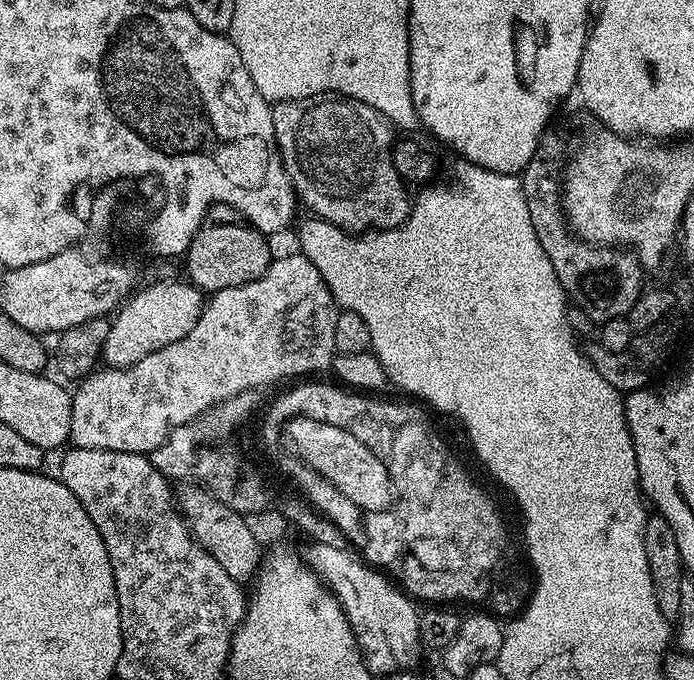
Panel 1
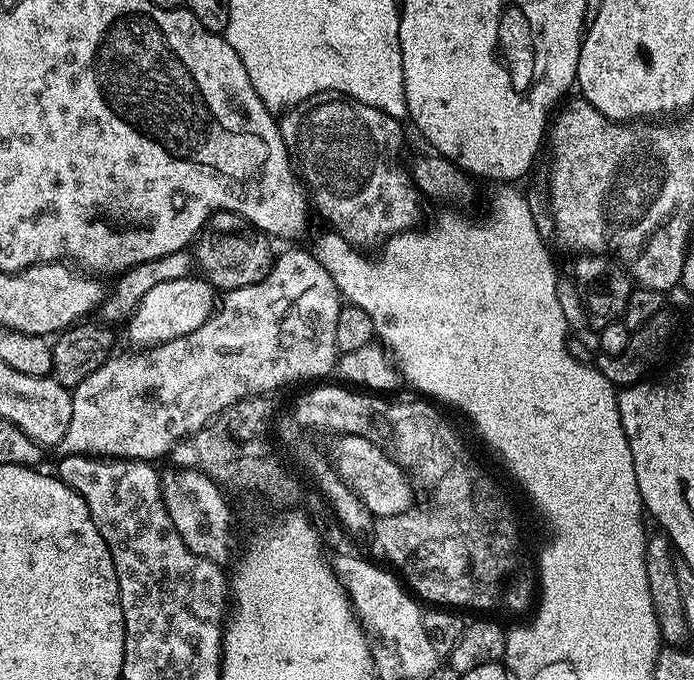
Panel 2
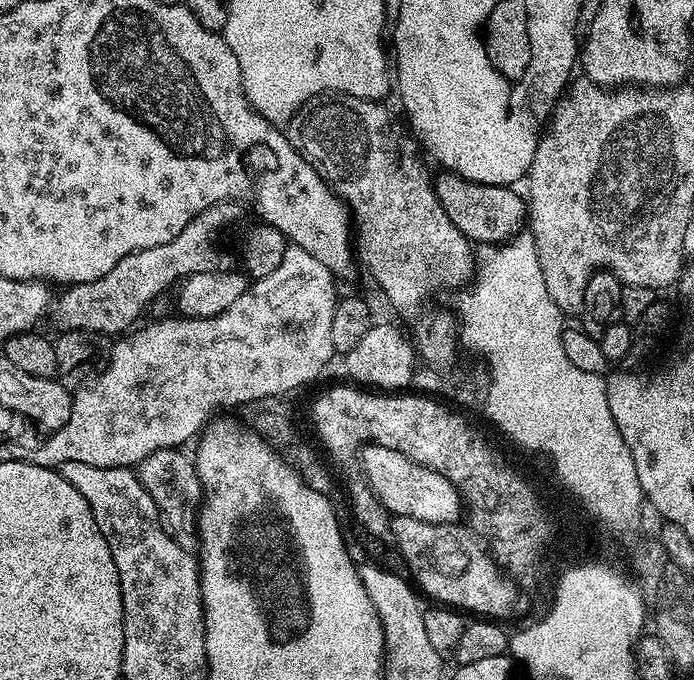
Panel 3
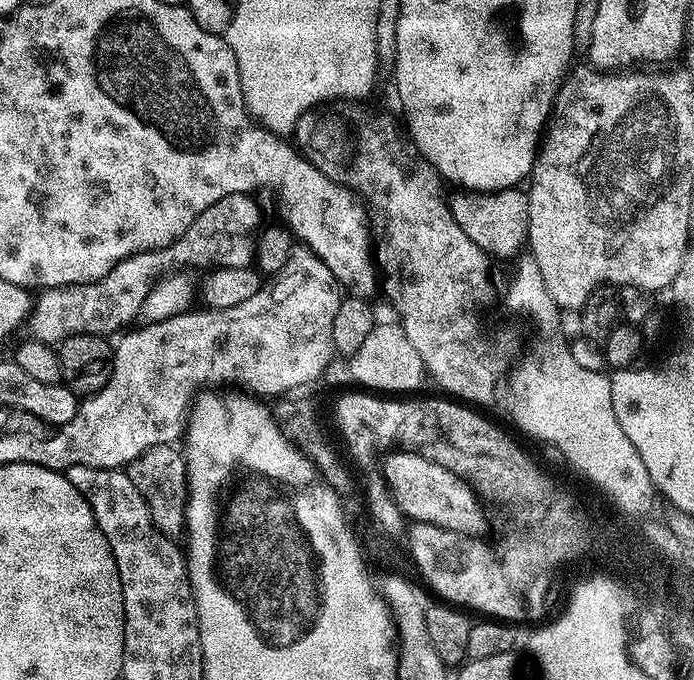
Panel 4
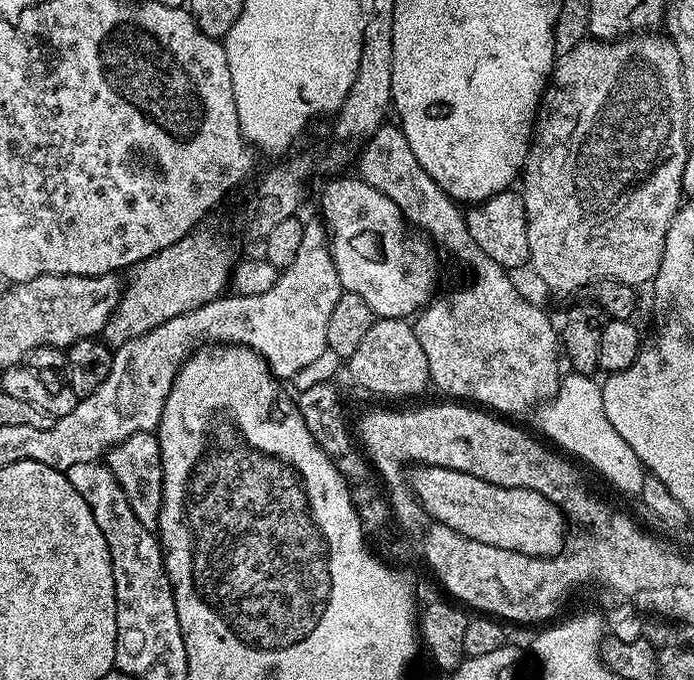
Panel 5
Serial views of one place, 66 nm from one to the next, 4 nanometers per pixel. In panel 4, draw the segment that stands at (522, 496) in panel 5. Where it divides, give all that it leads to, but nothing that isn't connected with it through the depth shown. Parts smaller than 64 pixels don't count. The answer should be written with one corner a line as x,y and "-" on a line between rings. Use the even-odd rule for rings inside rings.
392,450
383,457
382,469
394,502
409,521
433,524
459,536
480,538
485,535
488,528
485,505
475,490
465,480
446,470
446,466
438,466
438,462
430,462
430,458
422,458
416,451

